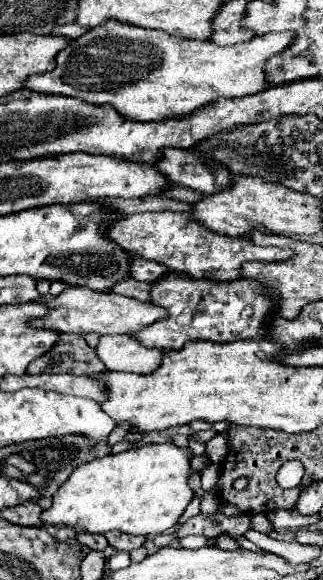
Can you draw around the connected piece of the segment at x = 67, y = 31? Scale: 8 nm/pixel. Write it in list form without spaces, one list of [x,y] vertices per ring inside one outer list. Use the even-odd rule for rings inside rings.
[[[64,24],[64,28],[56,28],[56,32],[54,34],[58,34],[58,36],[68,36],[68,38],[80,38],[84,32],[88,32],[90,28],[86,28],[86,26],[78,26],[78,24]]]

